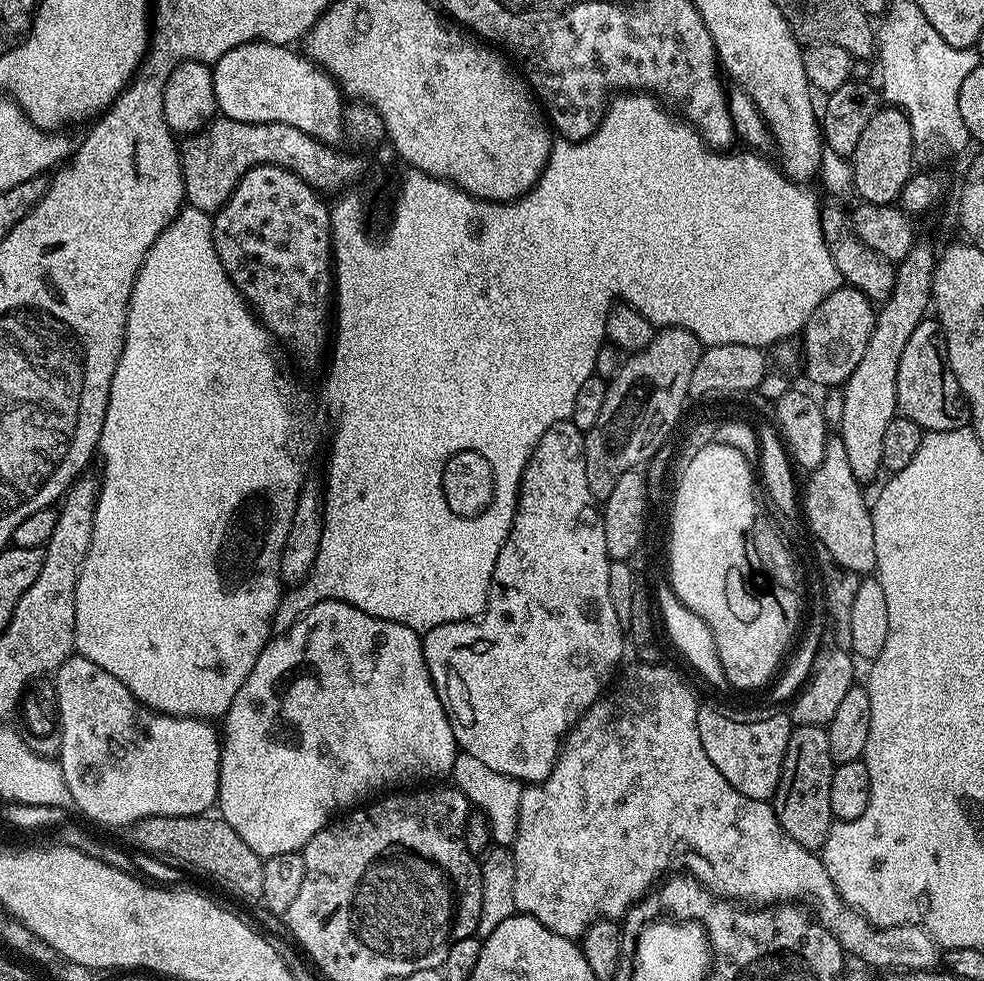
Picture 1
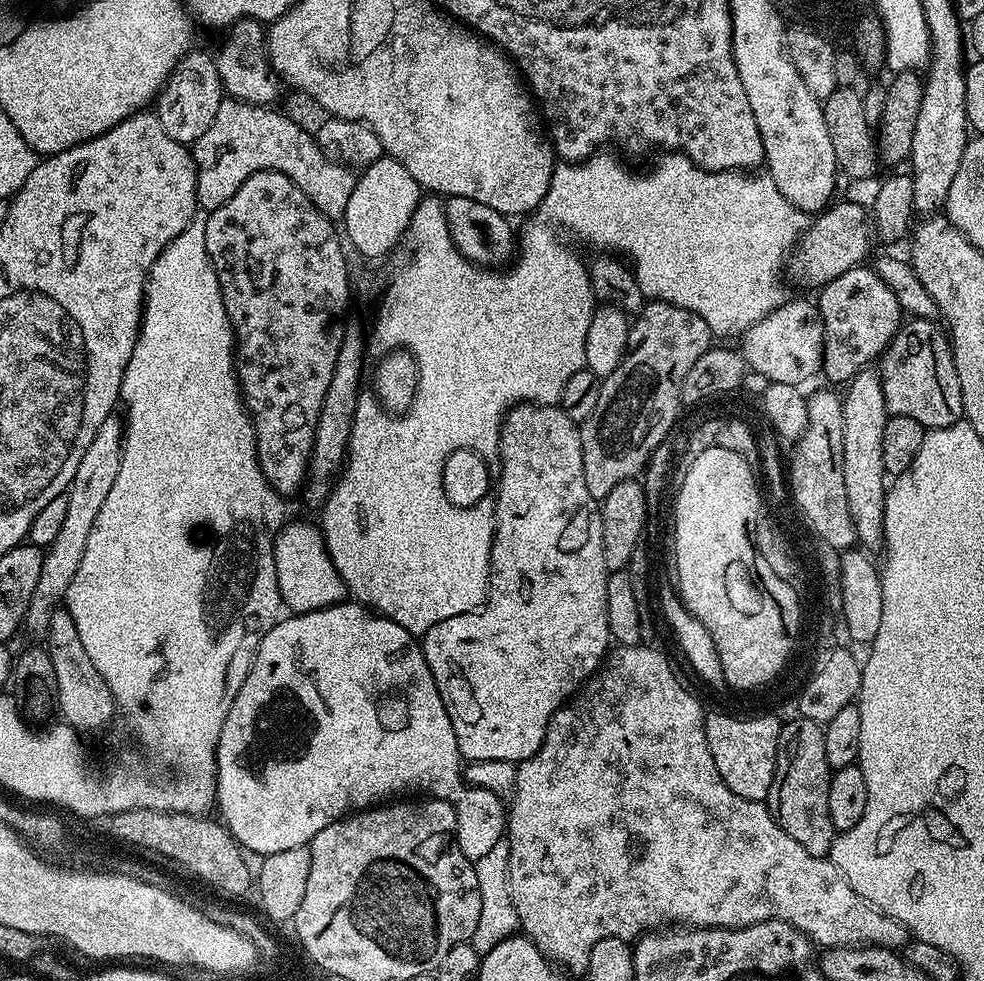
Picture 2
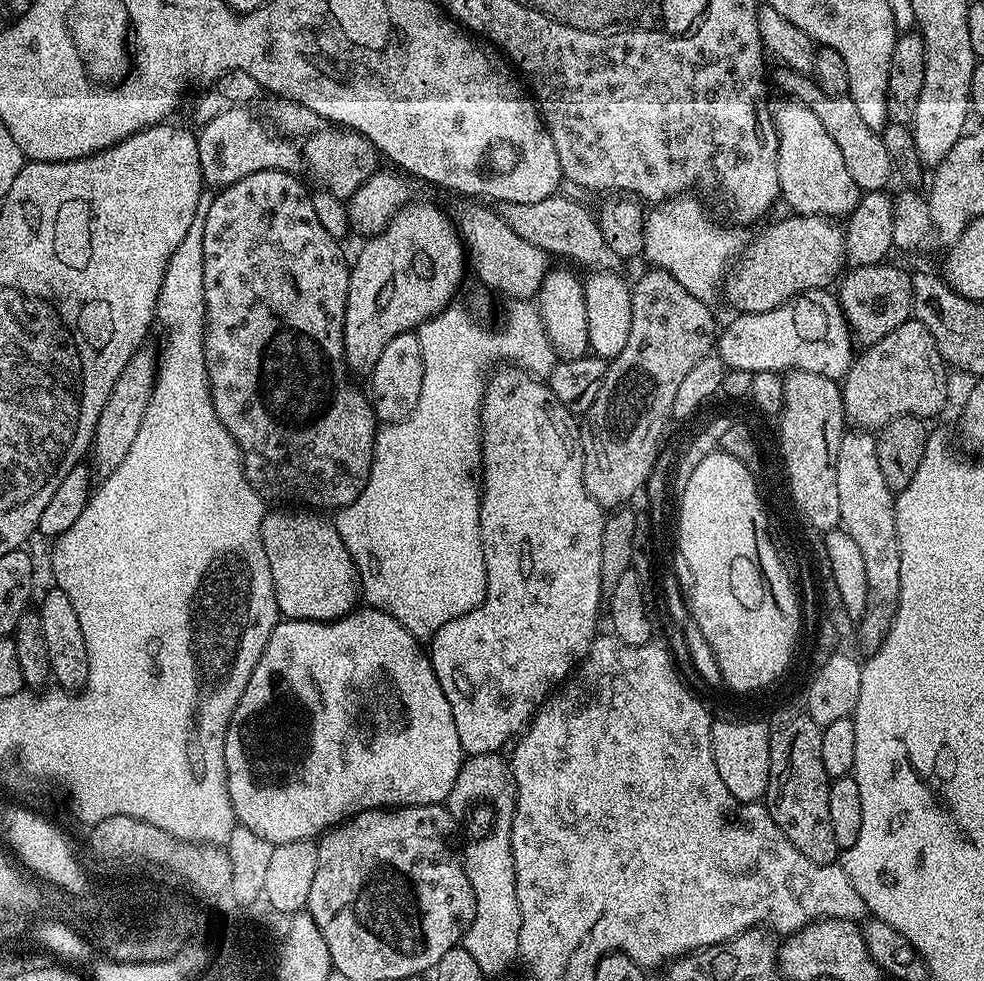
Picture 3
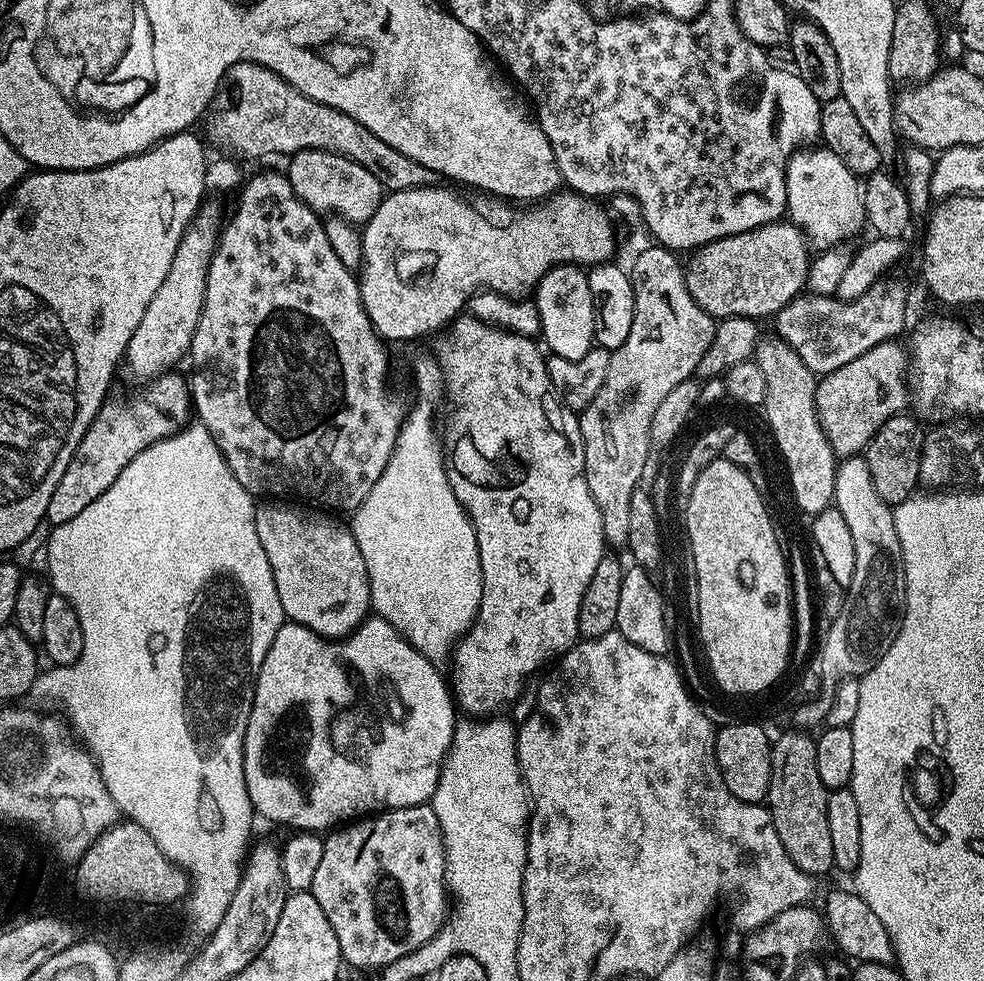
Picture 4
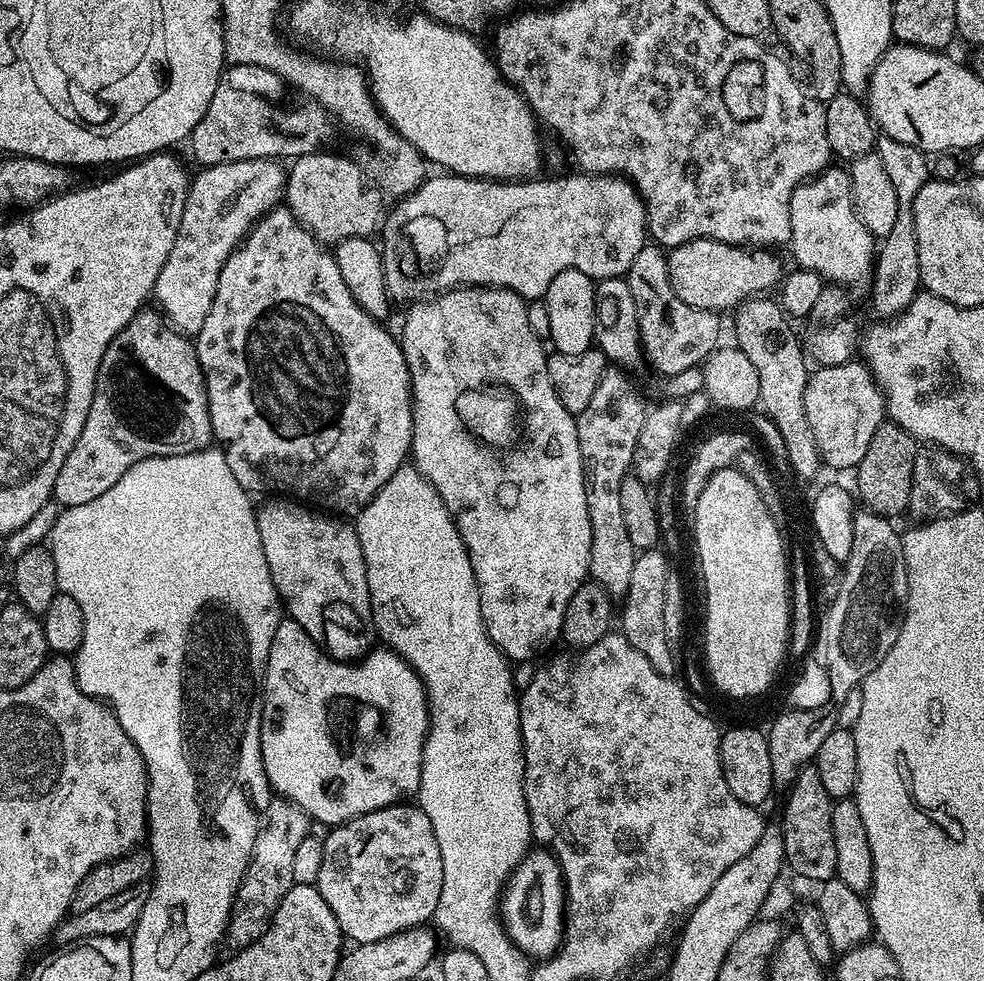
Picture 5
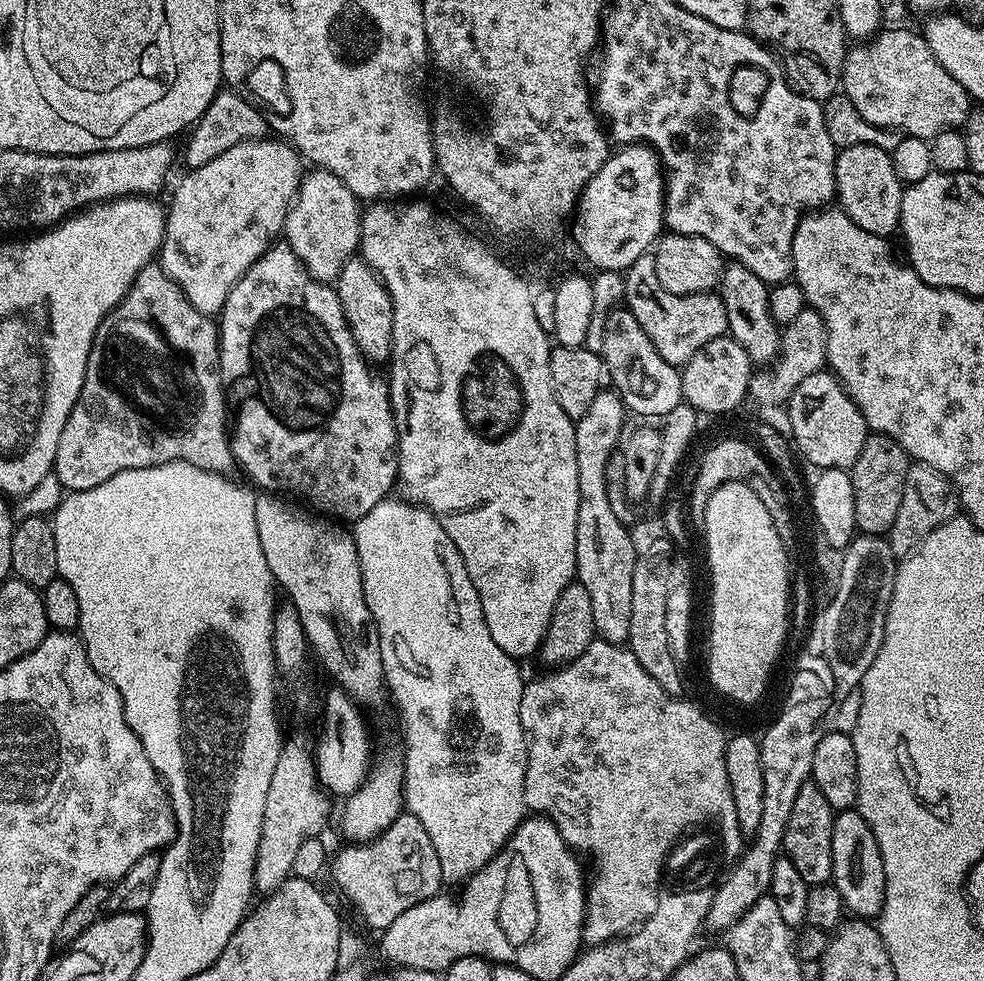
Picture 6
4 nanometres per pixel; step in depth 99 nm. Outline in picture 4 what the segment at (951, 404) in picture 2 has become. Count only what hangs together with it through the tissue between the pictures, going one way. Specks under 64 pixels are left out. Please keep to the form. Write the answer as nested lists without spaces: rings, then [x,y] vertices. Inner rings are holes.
[[[890,339],[881,342],[880,345],[866,350],[861,357],[847,362],[832,373],[826,373],[819,377],[816,385],[816,409],[818,418],[822,422],[822,430],[835,450],[837,457],[861,455],[867,449],[868,444],[878,434],[880,427],[890,417],[903,413],[904,407],[910,404],[910,388],[906,383],[906,377],[910,372],[910,352],[907,347],[900,345],[899,339]]]

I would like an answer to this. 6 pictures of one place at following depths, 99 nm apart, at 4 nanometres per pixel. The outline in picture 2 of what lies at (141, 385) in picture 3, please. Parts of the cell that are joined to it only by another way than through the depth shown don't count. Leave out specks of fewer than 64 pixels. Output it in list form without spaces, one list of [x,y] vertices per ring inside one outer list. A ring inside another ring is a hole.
[[[110,415],[106,422],[102,422],[102,426],[98,426],[94,442],[86,446],[86,454],[82,454],[82,462],[78,462],[78,470],[74,470],[74,478],[68,483],[66,519],[62,522],[62,530],[58,530],[58,538],[54,538],[54,542],[44,552],[38,586],[30,598],[26,628],[32,632],[47,633],[53,612],[61,607],[67,597],[70,582],[82,562],[82,554],[86,554],[86,542],[90,538],[90,530],[94,530],[98,510],[102,510],[102,502],[106,502],[114,481],[118,479],[118,470],[122,470],[126,424],[118,416]]]

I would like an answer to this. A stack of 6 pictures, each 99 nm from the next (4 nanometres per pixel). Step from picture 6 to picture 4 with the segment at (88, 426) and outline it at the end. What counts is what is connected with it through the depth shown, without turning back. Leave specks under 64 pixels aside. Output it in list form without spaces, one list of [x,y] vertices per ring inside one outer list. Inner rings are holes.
[[[179,371],[163,372],[155,380],[149,380],[137,396],[129,400],[105,399],[98,414],[90,422],[82,442],[78,442],[78,450],[70,458],[70,466],[66,466],[66,474],[54,486],[54,494],[50,494],[50,506],[46,517],[49,525],[70,522],[77,514],[82,514],[94,498],[106,494],[110,486],[130,466],[139,452],[157,444],[167,436],[174,435],[193,419],[192,389],[189,381],[179,376]]]

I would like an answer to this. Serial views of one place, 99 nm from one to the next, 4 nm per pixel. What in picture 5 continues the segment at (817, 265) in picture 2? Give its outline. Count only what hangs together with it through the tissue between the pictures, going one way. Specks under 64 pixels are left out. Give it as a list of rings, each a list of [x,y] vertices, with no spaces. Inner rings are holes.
[[[703,238],[682,242],[667,253],[670,286],[686,306],[724,314],[737,308],[743,300],[771,293],[771,288],[773,291],[779,285],[782,271],[776,255],[767,248],[745,248]]]

